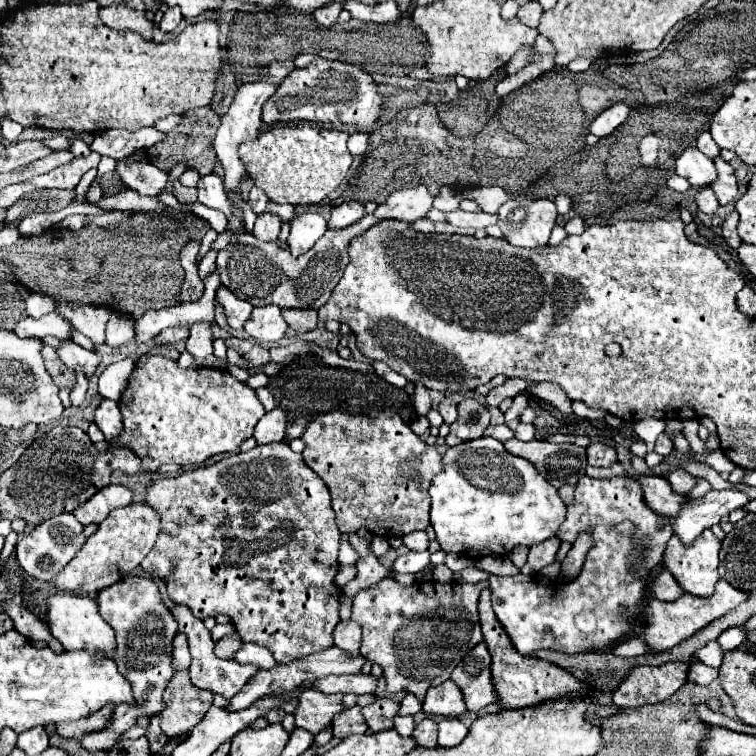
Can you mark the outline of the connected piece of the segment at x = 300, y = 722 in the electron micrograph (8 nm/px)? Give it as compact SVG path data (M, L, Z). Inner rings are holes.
M307 688L299 696L299 708L295 712L295 724L299 728L305 728L305 730L317 734L325 726L329 726L333 716L339 714L341 710L343 710L343 706L341 706L339 694L327 696L327 694L313 690L313 688Z

